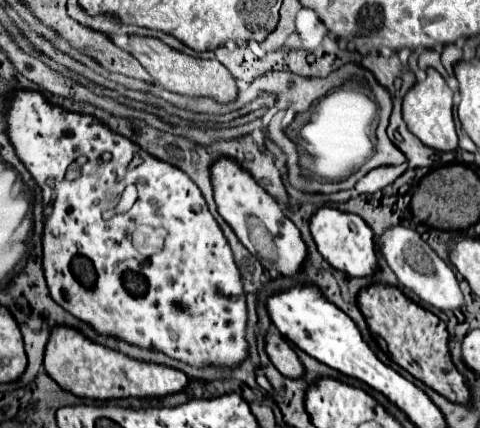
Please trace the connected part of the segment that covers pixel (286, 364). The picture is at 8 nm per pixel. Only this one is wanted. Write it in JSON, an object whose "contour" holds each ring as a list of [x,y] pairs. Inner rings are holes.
{"contour":[[[268,331],[266,333],[266,353],[270,357],[270,361],[274,363],[274,367],[286,375],[286,377],[300,377],[302,375],[302,363],[296,357],[296,353],[290,349],[288,341],[276,333],[276,331]]]}

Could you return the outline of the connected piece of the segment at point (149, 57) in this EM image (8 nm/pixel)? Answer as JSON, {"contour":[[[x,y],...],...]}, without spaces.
{"contour":[[[128,35],[128,51],[134,59],[140,61],[140,65],[152,75],[152,79],[162,85],[168,91],[180,93],[180,95],[200,95],[200,97],[214,97],[218,103],[234,101],[238,87],[236,79],[230,75],[230,71],[214,59],[196,59],[192,55],[186,55],[170,45],[166,45],[160,39],[154,37],[140,37],[140,35]]]}

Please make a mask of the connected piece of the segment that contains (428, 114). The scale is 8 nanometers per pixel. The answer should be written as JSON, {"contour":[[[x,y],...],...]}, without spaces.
{"contour":[[[426,69],[426,77],[422,81],[416,81],[410,91],[404,95],[404,105],[402,105],[404,121],[408,129],[428,147],[438,149],[438,151],[454,151],[458,149],[458,137],[454,129],[454,119],[452,119],[452,89],[444,81],[444,77],[436,69]]]}

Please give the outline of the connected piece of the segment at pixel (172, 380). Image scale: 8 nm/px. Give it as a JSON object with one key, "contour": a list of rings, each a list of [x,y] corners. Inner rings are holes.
{"contour":[[[54,325],[46,345],[44,369],[66,391],[90,399],[120,399],[120,397],[164,397],[182,391],[188,383],[186,373],[148,361],[138,361],[120,351],[114,351],[96,341],[88,341],[70,325]]]}

